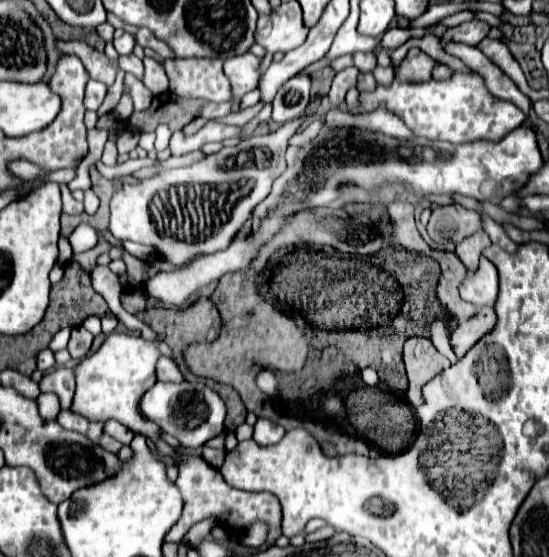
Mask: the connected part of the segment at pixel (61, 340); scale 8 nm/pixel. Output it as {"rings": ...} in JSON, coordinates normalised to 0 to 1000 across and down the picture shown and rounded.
{"rings":[[[118,587],[118,591],[111,591],[111,594],[107,594],[107,598],[97,605],[97,612],[93,612],[89,627],[97,627],[97,630],[107,630],[107,627],[122,623],[122,616],[126,616],[126,601],[129,601],[129,587]]]}

